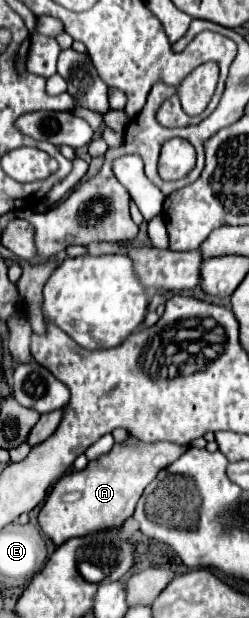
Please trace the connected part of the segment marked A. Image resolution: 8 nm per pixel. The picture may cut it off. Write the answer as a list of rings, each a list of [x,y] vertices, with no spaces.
[[[130,434],[128,440],[114,444],[114,448],[100,458],[102,468],[96,468],[96,462],[88,462],[84,470],[65,475],[54,485],[40,510],[42,532],[60,546],[68,538],[86,536],[100,528],[120,526],[128,516],[132,516],[144,488],[158,476],[160,470],[184,452],[184,446],[170,442],[144,442]]]

